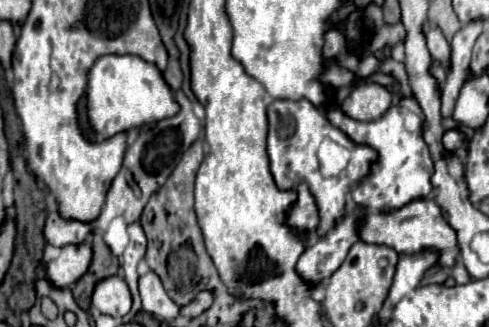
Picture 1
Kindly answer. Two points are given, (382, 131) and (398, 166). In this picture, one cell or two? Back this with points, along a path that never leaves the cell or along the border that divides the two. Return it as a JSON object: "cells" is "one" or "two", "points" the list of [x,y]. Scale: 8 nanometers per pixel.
{"cells":"one","points":[[393,148]]}

